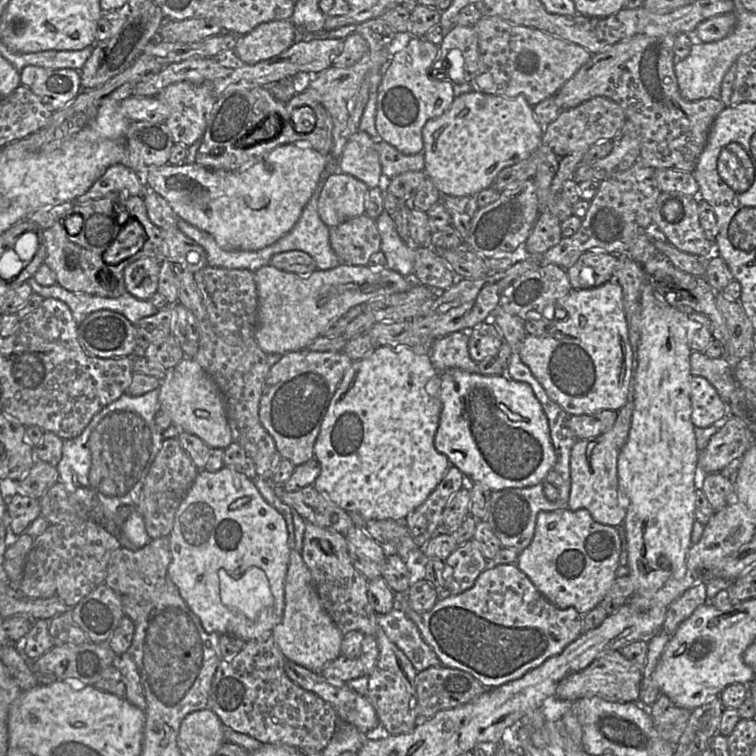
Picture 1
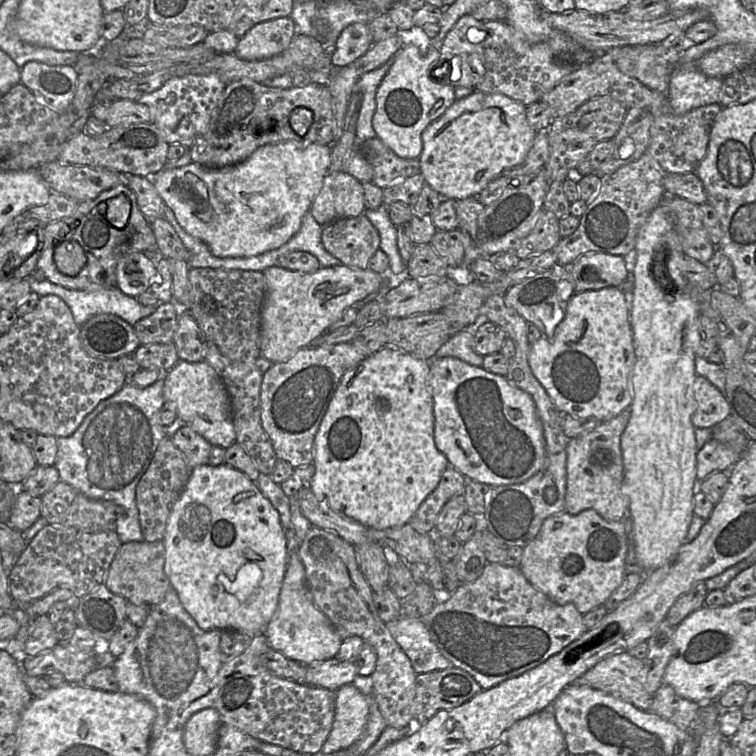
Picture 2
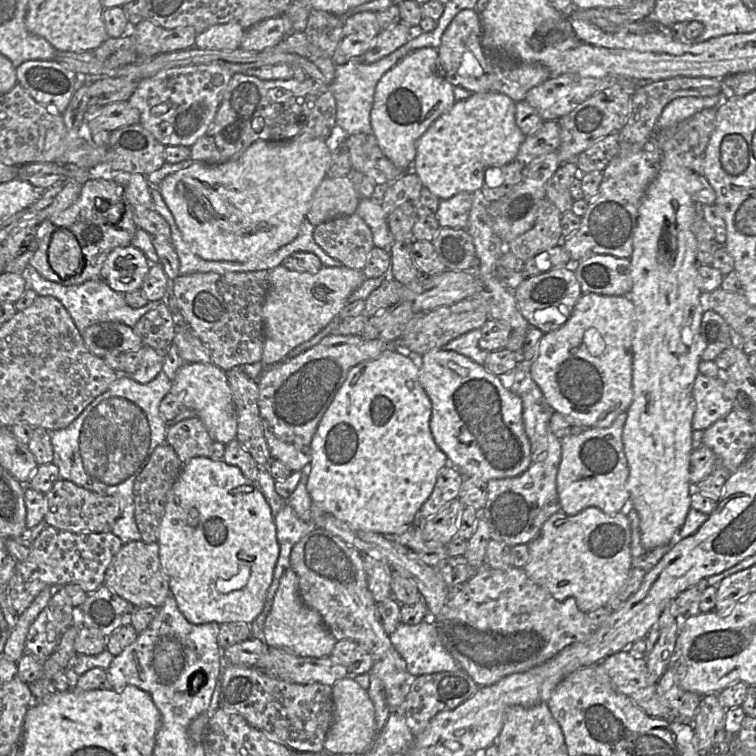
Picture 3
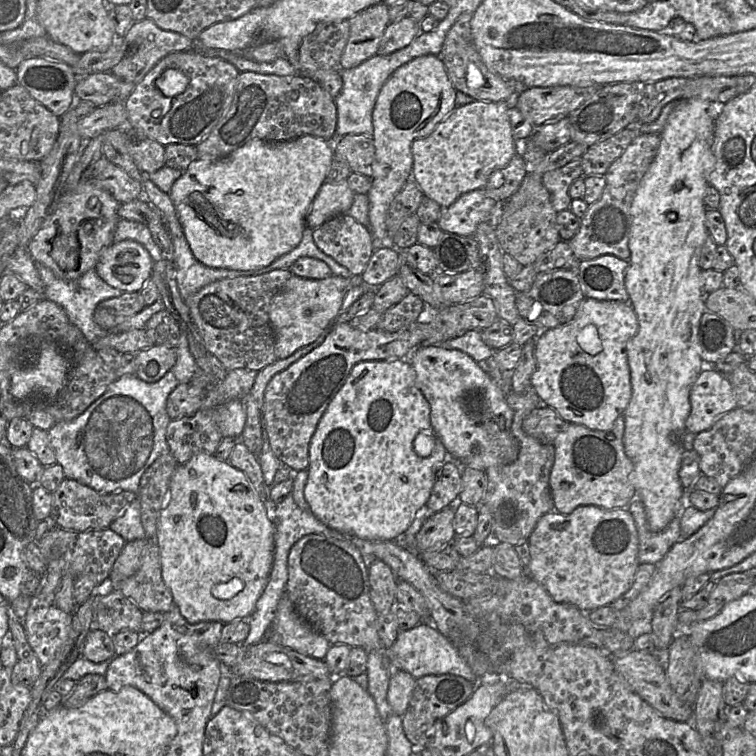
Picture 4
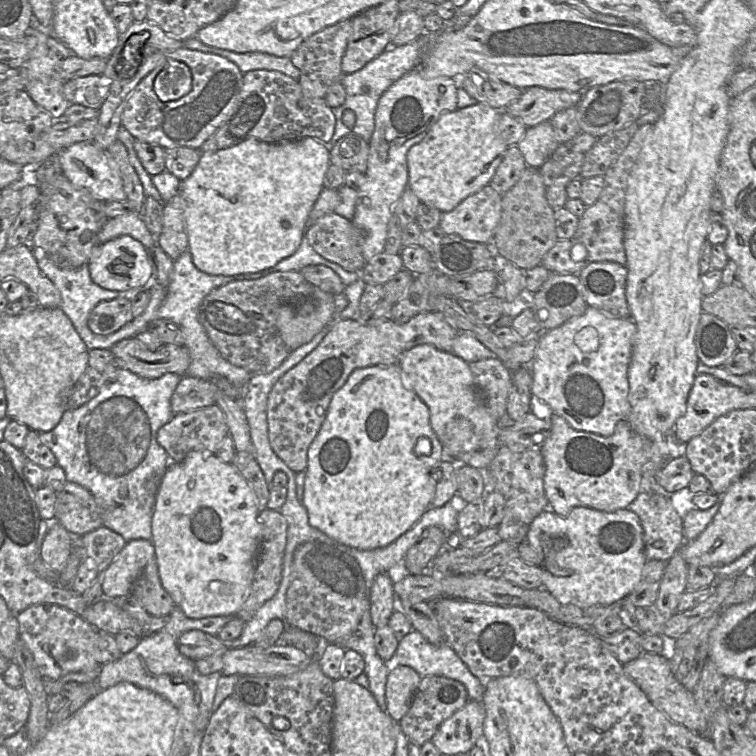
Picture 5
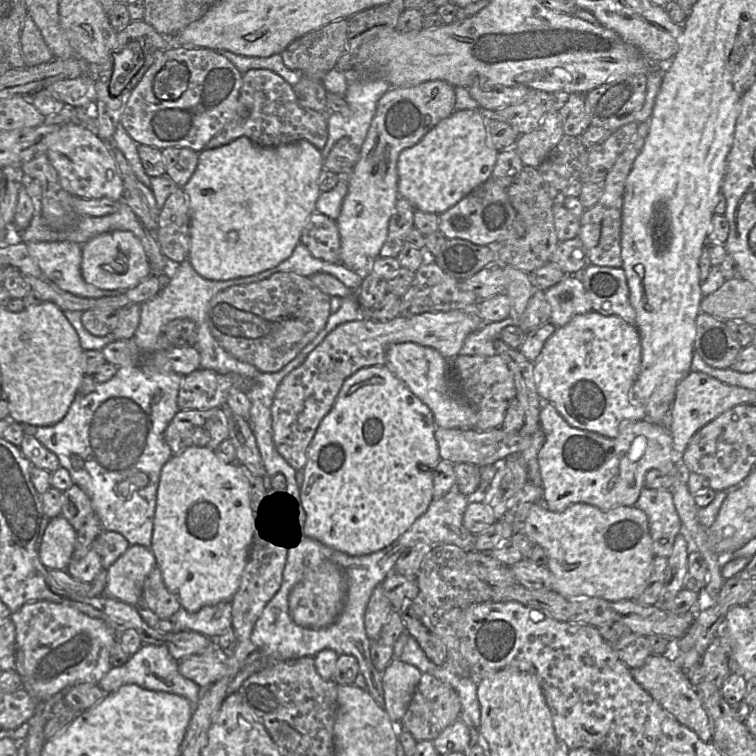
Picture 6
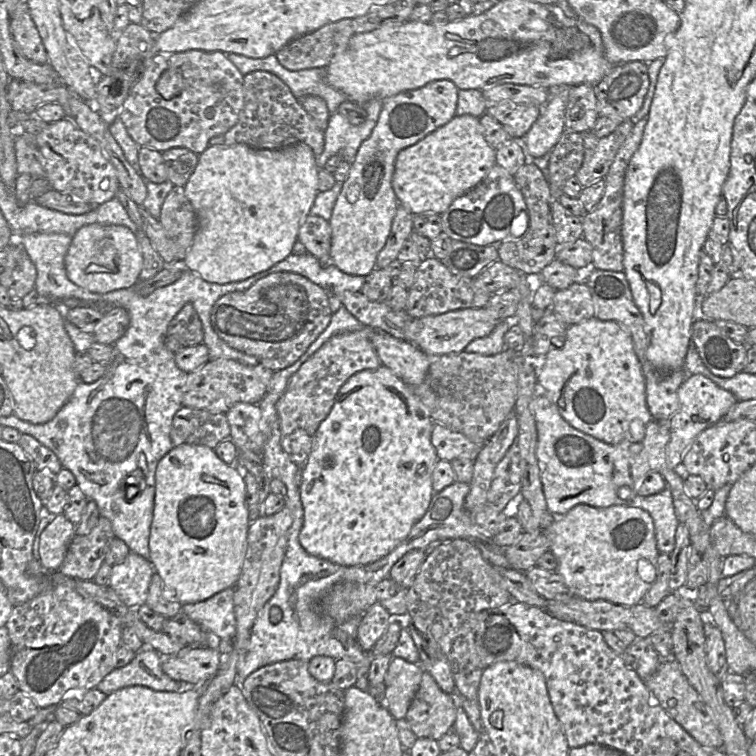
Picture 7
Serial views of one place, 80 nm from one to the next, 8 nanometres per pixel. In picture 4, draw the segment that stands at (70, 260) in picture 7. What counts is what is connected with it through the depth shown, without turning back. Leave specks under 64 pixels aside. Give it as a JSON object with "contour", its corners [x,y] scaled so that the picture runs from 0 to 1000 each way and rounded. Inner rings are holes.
{"contour":[[[164,317],[142,327],[124,357],[144,378],[163,388],[180,388],[200,368],[202,348],[189,324]]]}

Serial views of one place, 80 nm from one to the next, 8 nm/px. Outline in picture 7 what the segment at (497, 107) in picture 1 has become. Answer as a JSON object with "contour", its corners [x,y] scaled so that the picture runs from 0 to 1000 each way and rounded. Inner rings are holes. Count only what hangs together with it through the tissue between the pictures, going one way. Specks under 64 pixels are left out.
{"contour":[[[602,152],[546,193],[530,198],[522,213],[519,247],[528,271],[546,284],[583,284],[607,259],[631,246],[656,217],[656,197],[642,185],[632,155]]]}

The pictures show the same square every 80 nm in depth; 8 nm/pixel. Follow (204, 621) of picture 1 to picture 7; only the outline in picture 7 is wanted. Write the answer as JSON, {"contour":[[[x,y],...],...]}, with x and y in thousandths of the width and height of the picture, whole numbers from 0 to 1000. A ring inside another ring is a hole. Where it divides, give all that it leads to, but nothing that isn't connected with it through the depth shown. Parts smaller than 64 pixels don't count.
{"contour":[[[241,587],[230,590],[209,612],[205,630],[205,663],[202,688],[198,698],[197,726],[198,743],[217,770],[217,776],[226,782],[230,790],[241,800],[274,794],[282,787],[306,776],[311,776],[319,755],[327,729],[327,712],[331,696],[328,673],[325,669],[325,642],[323,626],[312,615],[302,615],[284,599],[284,595],[269,589]]]}

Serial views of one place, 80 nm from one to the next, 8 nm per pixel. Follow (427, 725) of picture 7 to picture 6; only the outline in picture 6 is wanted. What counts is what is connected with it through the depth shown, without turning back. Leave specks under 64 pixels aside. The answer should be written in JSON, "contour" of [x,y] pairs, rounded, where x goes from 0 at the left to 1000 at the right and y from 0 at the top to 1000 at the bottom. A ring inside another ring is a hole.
{"contour":[[[558,890],[538,942],[525,959],[526,964],[534,964],[544,970],[552,981],[558,979],[573,980],[586,966],[604,954],[608,947],[610,929],[603,913],[595,905],[570,892]]]}

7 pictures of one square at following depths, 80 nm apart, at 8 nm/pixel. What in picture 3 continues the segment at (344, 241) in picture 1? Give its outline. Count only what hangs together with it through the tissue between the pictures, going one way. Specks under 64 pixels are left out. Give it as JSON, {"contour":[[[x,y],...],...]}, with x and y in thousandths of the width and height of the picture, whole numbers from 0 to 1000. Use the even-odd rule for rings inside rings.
{"contour":[[[471,282],[426,295],[417,300],[414,313],[433,337],[475,358],[496,327],[489,300]]]}

